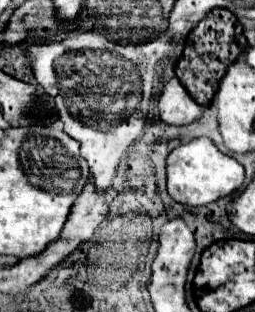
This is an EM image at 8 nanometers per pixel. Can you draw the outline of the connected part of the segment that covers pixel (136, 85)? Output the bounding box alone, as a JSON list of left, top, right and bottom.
[22,29,170,191]

